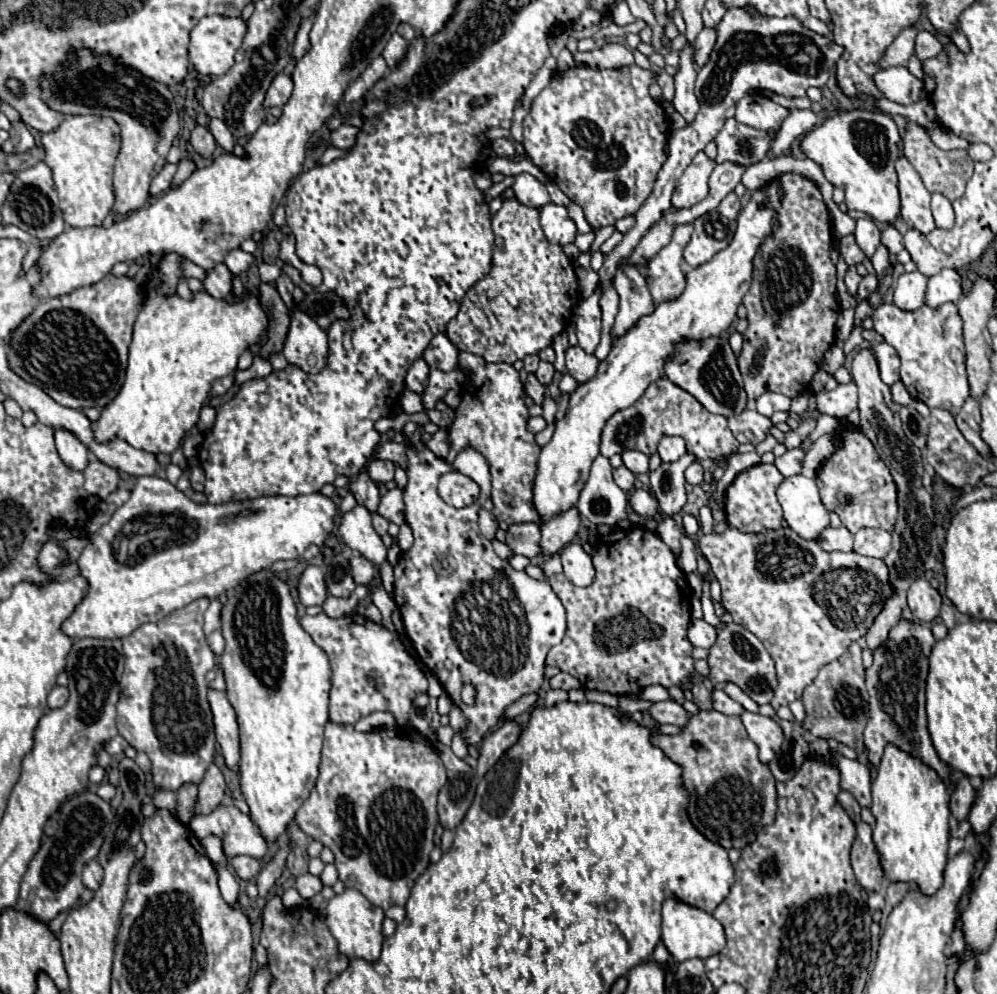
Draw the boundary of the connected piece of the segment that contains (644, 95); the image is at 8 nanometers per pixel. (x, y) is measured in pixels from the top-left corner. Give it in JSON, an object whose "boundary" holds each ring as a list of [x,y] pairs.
{"boundary":[[[636,63],[628,65],[628,67],[620,67],[620,69],[592,69],[592,67],[576,65],[576,67],[566,69],[566,71],[556,71],[552,75],[552,83],[538,93],[538,97],[532,101],[532,105],[528,109],[528,115],[524,117],[524,149],[526,149],[528,157],[534,161],[534,165],[538,165],[542,169],[542,173],[548,177],[548,181],[556,183],[562,189],[562,193],[566,193],[570,197],[572,203],[582,207],[582,211],[586,215],[586,221],[590,223],[592,229],[614,225],[618,219],[634,215],[640,209],[640,205],[648,199],[648,195],[652,193],[656,173],[666,161],[664,147],[666,147],[668,135],[670,135],[670,121],[668,121],[668,115],[666,115],[664,107],[658,101],[654,101],[648,93],[652,83],[656,83],[656,75],[650,69],[638,67]]]}

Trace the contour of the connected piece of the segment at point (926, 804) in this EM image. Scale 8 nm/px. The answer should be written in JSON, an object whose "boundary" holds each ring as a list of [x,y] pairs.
{"boundary":[[[888,745],[882,755],[882,763],[878,767],[878,775],[872,781],[872,815],[876,817],[874,825],[874,845],[878,849],[884,877],[890,883],[906,883],[916,885],[920,893],[926,893],[928,897],[934,895],[942,887],[942,869],[946,867],[946,849],[948,849],[948,791],[938,777],[936,771],[920,763],[918,759],[906,755],[904,751]]]}

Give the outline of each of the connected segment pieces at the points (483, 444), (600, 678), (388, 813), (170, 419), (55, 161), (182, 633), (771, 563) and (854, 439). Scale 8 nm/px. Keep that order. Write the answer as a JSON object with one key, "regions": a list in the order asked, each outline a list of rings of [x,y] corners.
{"regions":[[[[460,353],[460,365],[462,369],[468,369],[472,373],[472,385],[464,389],[462,401],[456,407],[456,419],[450,425],[450,453],[446,457],[446,463],[452,463],[458,449],[464,449],[466,445],[472,445],[476,451],[480,451],[488,463],[490,463],[490,473],[492,473],[492,503],[494,503],[494,515],[498,521],[506,523],[536,523],[542,525],[538,511],[534,509],[534,477],[536,477],[536,467],[538,467],[538,453],[540,447],[534,441],[534,435],[528,433],[526,421],[528,421],[528,409],[524,405],[524,387],[520,383],[518,371],[512,365],[506,363],[486,363],[482,357],[472,355],[472,353]]],[[[644,527],[614,531],[596,545],[594,567],[596,581],[590,587],[576,587],[566,581],[562,573],[548,577],[550,587],[566,609],[568,629],[562,643],[550,649],[546,663],[580,679],[586,689],[606,691],[612,695],[634,695],[648,685],[662,685],[668,689],[690,681],[690,677],[696,675],[692,643],[686,637],[690,625],[692,589],[662,539]]],[[[328,721],[326,723],[326,731],[324,731],[324,749],[322,749],[320,775],[318,775],[314,791],[310,793],[310,797],[304,801],[304,805],[296,813],[296,825],[306,835],[310,835],[312,839],[320,841],[324,847],[330,847],[330,851],[336,857],[334,865],[338,867],[340,881],[344,883],[344,887],[358,889],[372,905],[376,905],[380,909],[388,909],[392,905],[404,907],[406,901],[408,901],[408,897],[410,897],[410,889],[412,889],[414,881],[424,873],[424,869],[430,863],[430,851],[434,849],[434,827],[438,823],[436,797],[438,797],[438,791],[442,789],[444,783],[446,783],[446,769],[444,769],[444,765],[442,765],[436,749],[418,731],[414,731],[414,729],[378,729],[378,731],[370,731],[370,733],[360,733],[352,725],[342,725],[342,723]]],[[[234,277],[232,295],[238,297],[238,301],[216,299],[210,297],[210,293],[206,291],[194,293],[190,301],[182,299],[178,293],[162,295],[158,293],[158,289],[146,291],[146,301],[133,327],[126,381],[118,397],[108,407],[104,407],[100,419],[92,423],[94,435],[100,443],[118,437],[130,443],[132,447],[138,447],[154,455],[156,453],[170,455],[176,447],[180,447],[184,435],[198,423],[200,409],[210,397],[212,381],[236,371],[238,357],[252,345],[262,343],[262,339],[266,337],[266,329],[270,321],[260,305],[260,297],[248,291],[246,281],[242,277]]],[[[76,115],[66,117],[58,129],[42,133],[40,141],[46,149],[44,163],[52,169],[54,185],[60,197],[64,223],[70,227],[102,225],[114,205],[112,169],[120,149],[120,129],[110,117]]],[[[198,599],[182,609],[172,611],[162,621],[140,625],[132,635],[122,639],[126,663],[120,681],[116,727],[134,749],[144,751],[150,757],[152,783],[166,791],[178,791],[186,783],[200,783],[206,769],[214,763],[216,737],[212,713],[206,701],[206,673],[216,665],[216,655],[210,651],[202,631],[202,613],[206,607],[208,599]]],[[[728,525],[722,533],[712,531],[712,533],[708,533],[708,535],[702,535],[702,537],[698,539],[698,547],[700,547],[702,555],[708,559],[712,573],[716,575],[716,579],[718,579],[720,585],[722,585],[722,599],[720,599],[720,601],[722,601],[722,605],[726,607],[726,611],[732,615],[734,623],[740,623],[740,625],[748,627],[748,631],[752,631],[752,633],[764,643],[766,651],[770,653],[770,657],[772,657],[774,663],[776,663],[778,687],[776,687],[774,697],[772,697],[772,701],[770,701],[770,705],[772,705],[774,709],[778,709],[778,707],[782,707],[782,705],[790,705],[792,701],[800,699],[804,687],[808,687],[808,685],[814,681],[814,677],[818,675],[820,667],[826,665],[826,663],[830,663],[830,661],[834,661],[834,659],[838,659],[838,657],[848,649],[848,645],[850,645],[852,641],[860,639],[862,633],[874,623],[874,619],[876,619],[876,615],[880,613],[880,609],[882,609],[886,597],[892,595],[892,587],[890,587],[890,583],[888,583],[888,567],[884,565],[882,559],[864,557],[864,555],[858,555],[858,553],[854,553],[854,551],[852,551],[852,553],[826,553],[816,541],[806,541],[806,539],[798,537],[798,533],[794,533],[790,527],[788,527],[788,531],[782,527],[782,529],[774,529],[774,531],[766,531],[766,533],[742,533],[742,531],[734,529],[732,525]]],[[[858,427],[846,429],[836,445],[836,451],[816,475],[820,499],[828,511],[842,519],[842,525],[854,535],[864,527],[878,527],[892,531],[898,515],[896,485],[886,463],[878,457],[872,441]]]]}

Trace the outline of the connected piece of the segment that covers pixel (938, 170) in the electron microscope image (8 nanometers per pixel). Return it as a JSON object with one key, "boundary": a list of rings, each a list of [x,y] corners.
{"boundary":[[[908,121],[908,125],[906,125],[904,137],[902,137],[902,153],[914,165],[914,169],[920,173],[924,187],[930,193],[942,193],[950,201],[956,201],[958,197],[962,197],[962,193],[966,189],[966,181],[974,173],[974,161],[970,159],[966,149],[954,149],[954,151],[938,149],[932,143],[926,127],[918,125],[914,121]]]}

